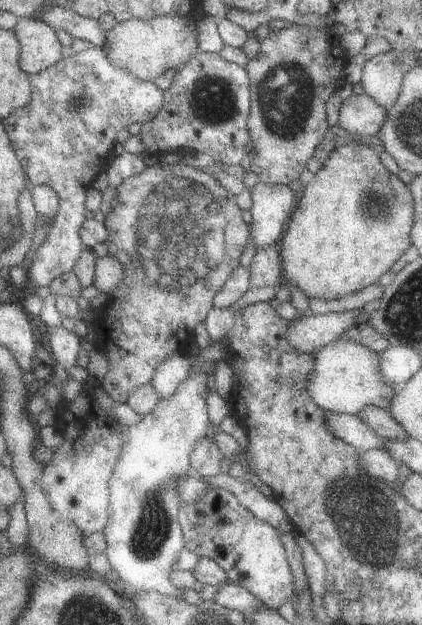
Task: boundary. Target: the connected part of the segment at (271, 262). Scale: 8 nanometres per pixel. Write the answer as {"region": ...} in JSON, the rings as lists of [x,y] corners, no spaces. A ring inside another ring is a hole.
{"region":[[[273,243],[273,245],[257,249],[247,271],[249,271],[249,288],[285,284],[279,245]]]}

